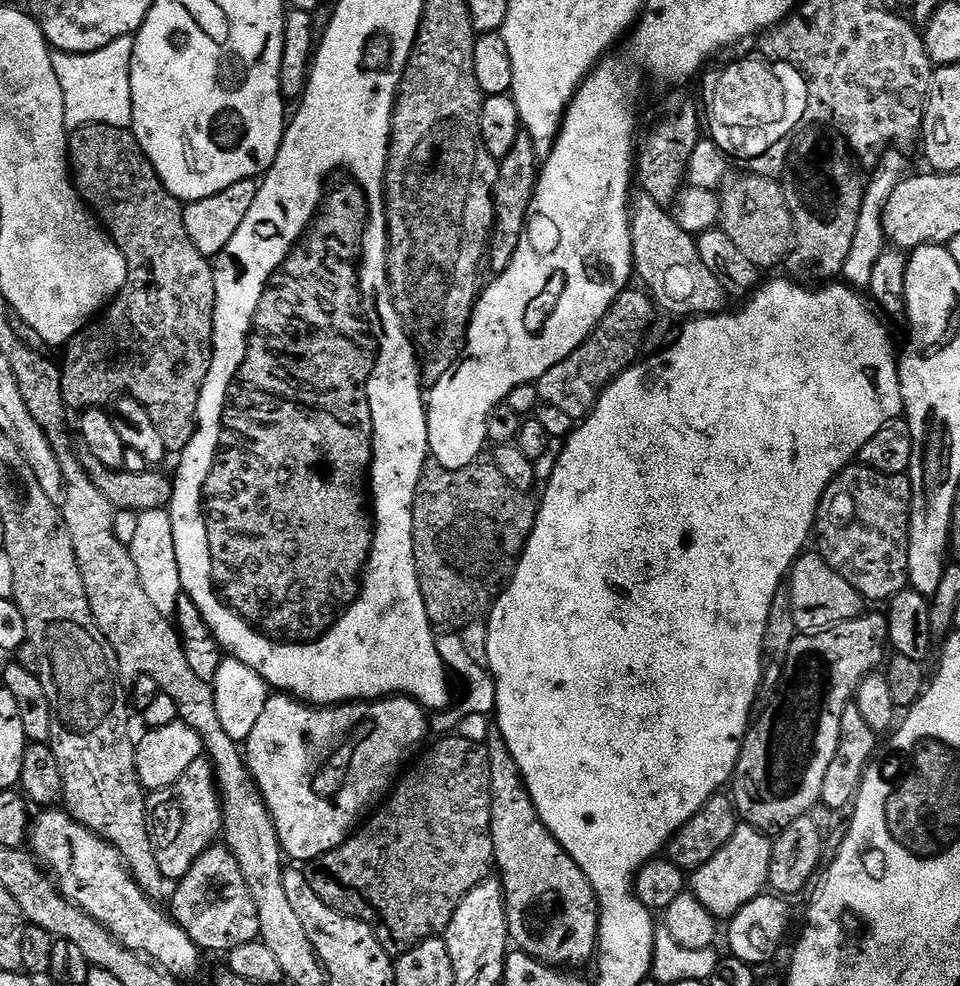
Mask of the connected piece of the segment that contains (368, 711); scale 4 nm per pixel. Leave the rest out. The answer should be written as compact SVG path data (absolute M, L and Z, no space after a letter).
M288 694L269 695L266 706L262 706L262 715L258 717L254 730L250 730L250 738L246 741L246 763L252 771L253 778L256 779L256 785L260 791L261 798L264 800L264 805L272 816L272 821L278 834L281 853L287 859L289 856L292 862L307 862L318 858L322 854L326 854L330 850L334 850L339 844L344 843L352 835L357 825L361 823L365 813L393 787L394 781L401 775L402 769L405 767L404 759L423 742L424 731L427 733L429 728L430 724L426 719L425 709L421 708L415 700L399 694L391 698L381 698L371 702L349 702L335 706L313 706L307 702L301 702Z

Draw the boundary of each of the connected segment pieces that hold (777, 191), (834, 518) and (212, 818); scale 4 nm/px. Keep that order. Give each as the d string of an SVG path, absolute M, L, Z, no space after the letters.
M763 174L734 176L718 192L719 231L724 232L726 238L730 238L730 242L734 242L734 246L738 246L738 250L742 250L742 254L746 254L756 268L776 268L783 260L785 263L794 236L792 215L786 207L783 187L773 177Z
M856 462L843 468L824 492L816 511L814 548L865 601L887 602L908 583L908 535L912 483L907 475L878 474Z
M201 758L190 762L190 770L186 770L186 774L182 774L182 778L178 778L178 782L174 782L169 788L162 788L159 792L153 792L147 797L148 811L146 812L146 830L148 831L148 837L150 838L150 850L154 854L154 859L158 862L158 870L162 870L165 881L179 882L182 877L190 870L190 866L194 866L201 854L204 853L207 848L213 847L221 839L222 829L224 826L224 809L222 807L222 801L219 792L216 790L216 777L212 775L212 766L208 763L207 759Z

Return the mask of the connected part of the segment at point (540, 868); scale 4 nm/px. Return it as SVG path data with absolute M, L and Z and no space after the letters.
M499 734L488 737L486 745L490 758L490 830L494 842L494 868L504 888L504 909L508 919L509 941L527 956L541 960L550 968L557 970L580 970L584 963L591 961L598 952L600 939L600 917L595 892L588 887L586 874L566 854L566 850L550 834L542 822L538 810L528 793L528 787L514 762L514 754L506 746Z

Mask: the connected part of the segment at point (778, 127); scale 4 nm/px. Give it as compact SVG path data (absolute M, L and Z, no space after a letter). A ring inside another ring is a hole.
M736 60L713 76L705 75L704 104L708 107L706 128L710 139L724 151L724 155L736 160L756 160L767 157L775 144L780 144L808 115L808 87L796 68L781 60Z

